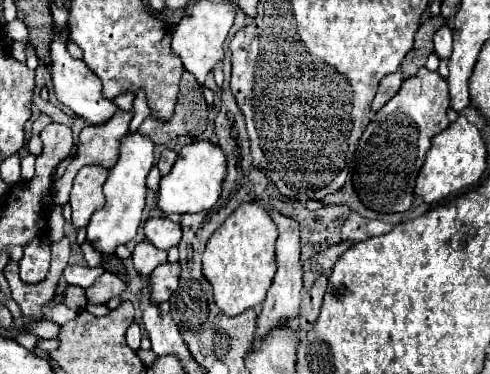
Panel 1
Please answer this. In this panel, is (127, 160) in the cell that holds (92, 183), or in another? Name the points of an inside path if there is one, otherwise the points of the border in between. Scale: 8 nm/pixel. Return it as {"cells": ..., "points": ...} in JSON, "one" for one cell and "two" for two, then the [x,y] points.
{"cells":"two","points":[[85,227],[88,225],[92,214],[105,206],[103,185],[108,179],[109,169]]}

